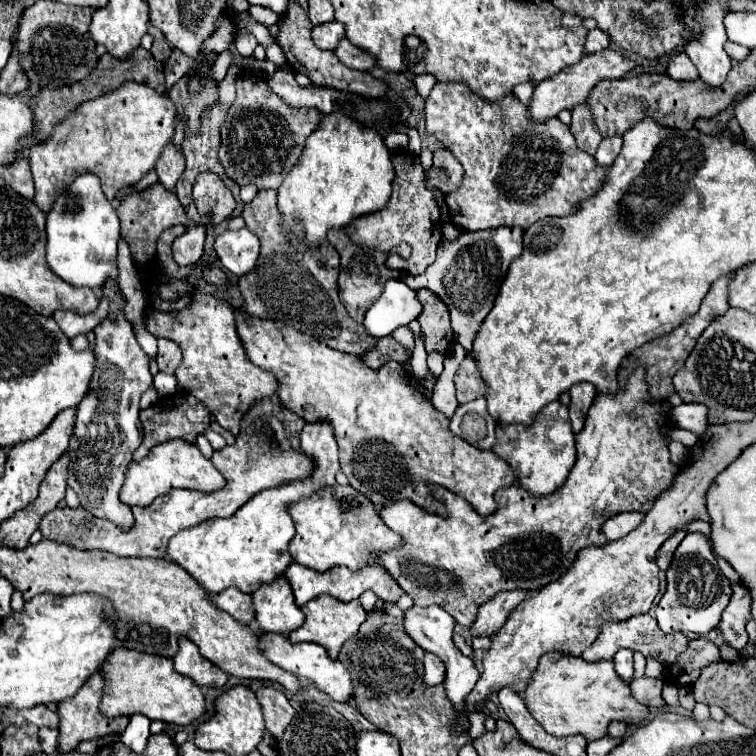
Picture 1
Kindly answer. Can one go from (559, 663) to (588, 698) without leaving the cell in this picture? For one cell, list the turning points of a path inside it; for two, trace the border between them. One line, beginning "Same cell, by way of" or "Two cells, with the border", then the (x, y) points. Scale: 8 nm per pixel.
Same cell, by way of (580, 680), (583, 694)

